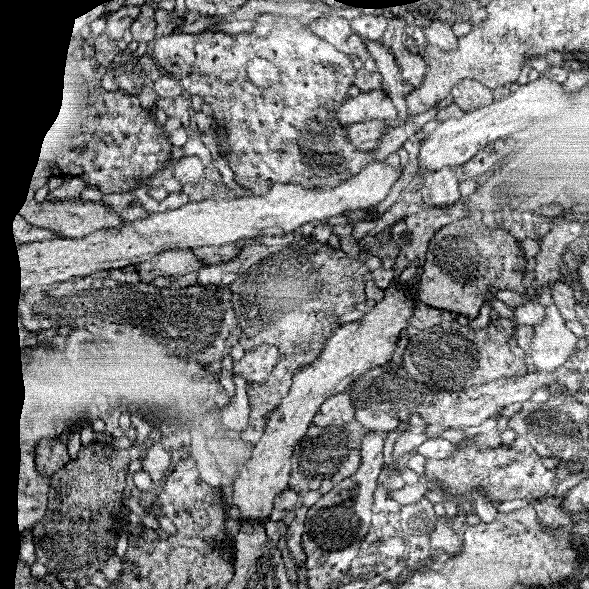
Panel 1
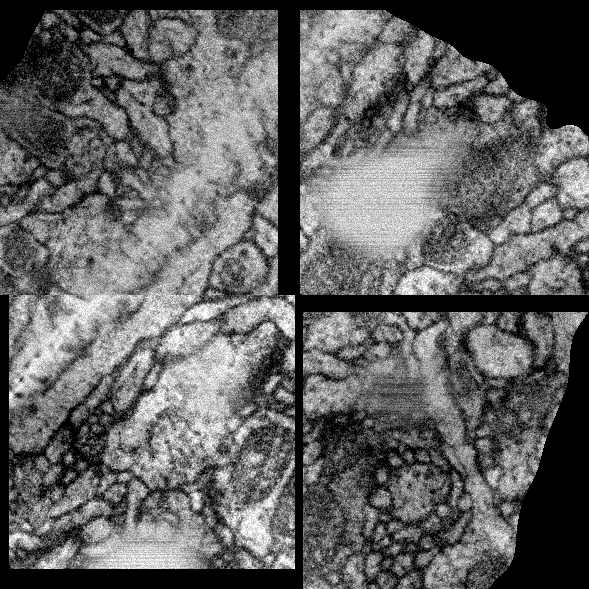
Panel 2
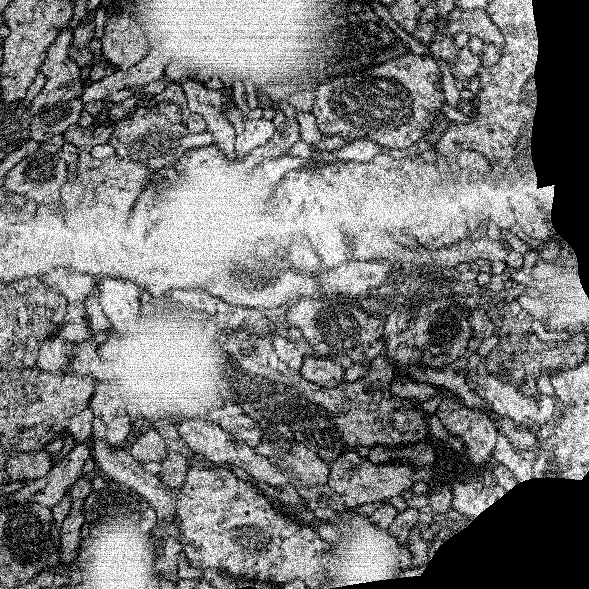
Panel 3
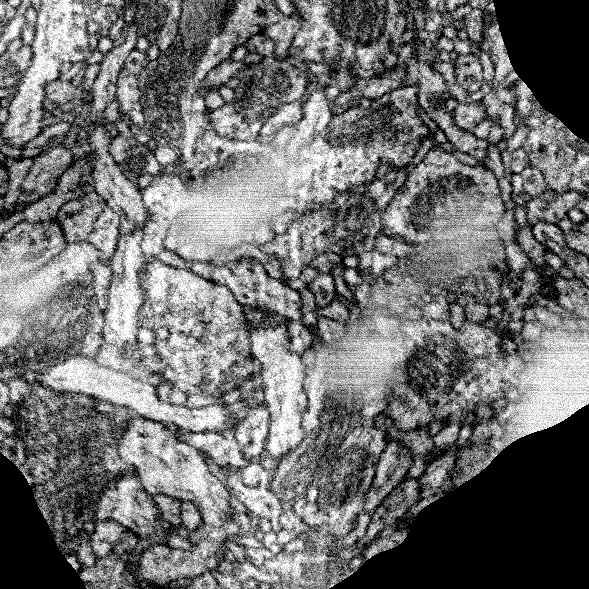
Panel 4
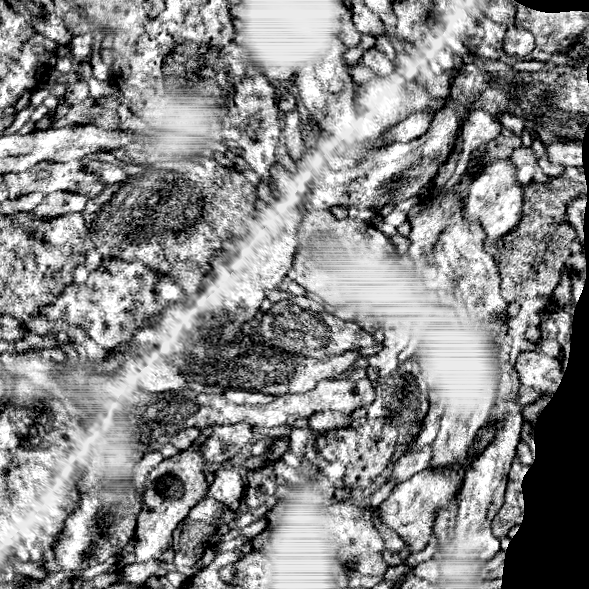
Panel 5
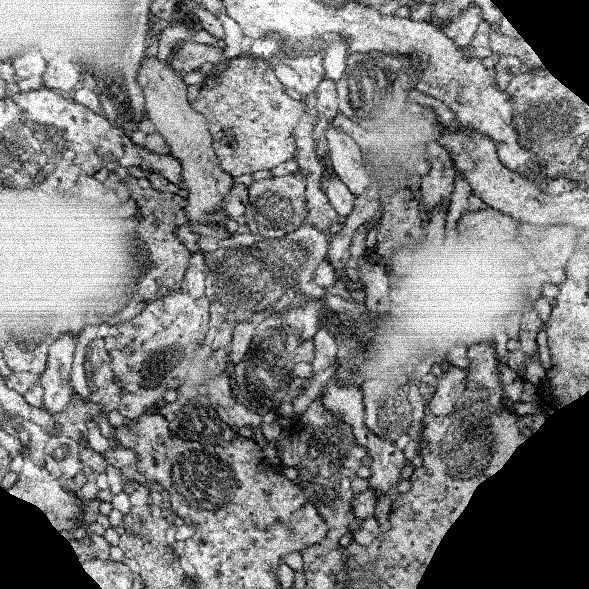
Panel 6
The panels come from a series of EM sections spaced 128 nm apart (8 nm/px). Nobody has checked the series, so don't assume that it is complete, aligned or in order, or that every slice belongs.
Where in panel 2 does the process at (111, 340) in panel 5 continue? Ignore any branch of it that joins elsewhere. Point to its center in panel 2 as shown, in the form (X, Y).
(174, 432)

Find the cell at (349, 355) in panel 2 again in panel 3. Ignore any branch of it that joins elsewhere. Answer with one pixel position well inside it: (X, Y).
(173, 93)

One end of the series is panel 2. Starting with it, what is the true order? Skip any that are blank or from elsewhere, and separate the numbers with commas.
2, 3, 4, 6, 5, 1

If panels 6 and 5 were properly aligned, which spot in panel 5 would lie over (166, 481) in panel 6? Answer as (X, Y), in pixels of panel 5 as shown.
(7, 395)

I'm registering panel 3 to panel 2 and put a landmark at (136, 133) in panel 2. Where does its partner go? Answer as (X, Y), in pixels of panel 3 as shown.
(118, 414)

